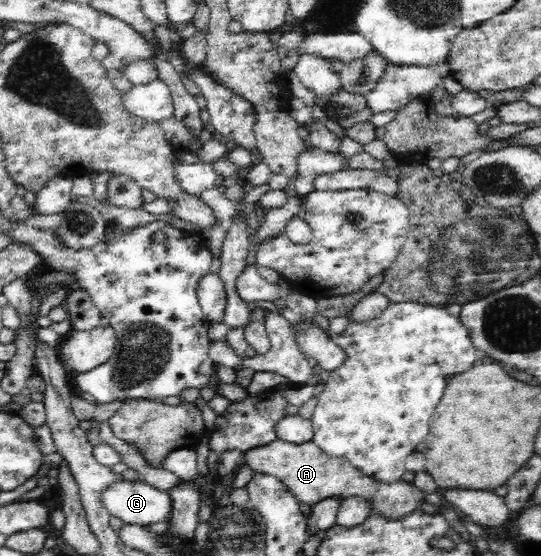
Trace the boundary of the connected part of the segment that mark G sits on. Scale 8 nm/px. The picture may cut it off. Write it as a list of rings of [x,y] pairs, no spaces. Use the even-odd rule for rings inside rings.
[[[142,479],[110,483],[98,501],[110,516],[141,526],[166,521],[171,509],[170,494]]]

